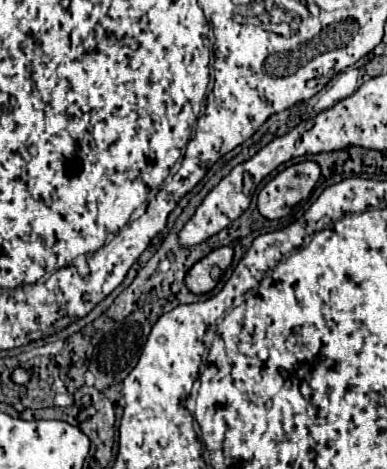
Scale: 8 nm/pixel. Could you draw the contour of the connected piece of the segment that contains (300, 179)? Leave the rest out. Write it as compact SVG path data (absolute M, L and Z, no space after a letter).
M313 161L287 167L259 191L259 213L269 221L287 217L295 205L309 197L317 179L319 165Z

